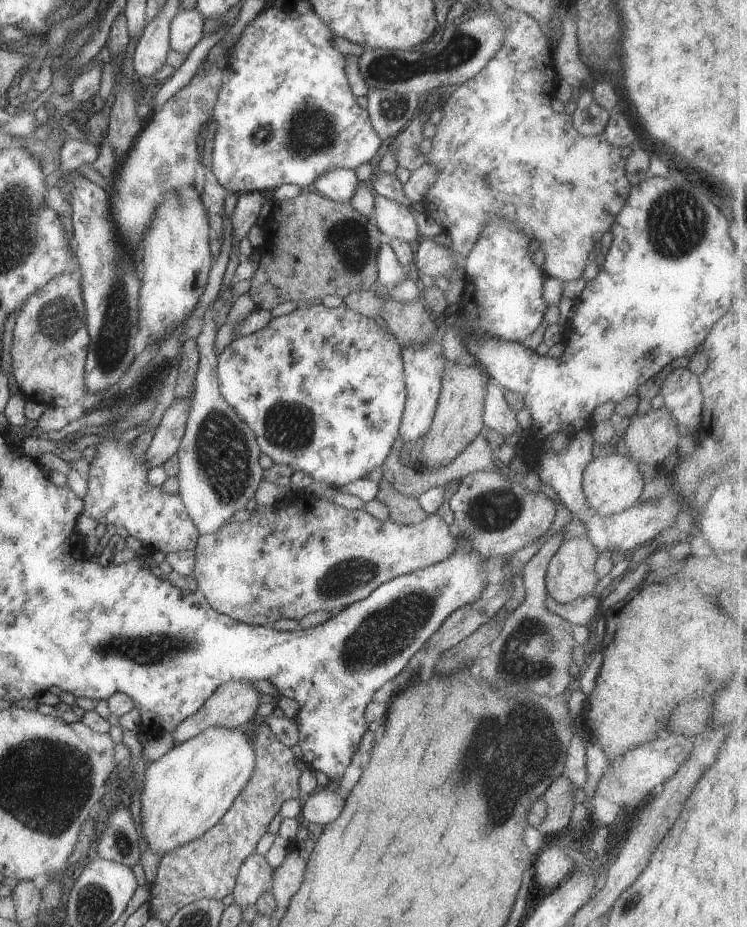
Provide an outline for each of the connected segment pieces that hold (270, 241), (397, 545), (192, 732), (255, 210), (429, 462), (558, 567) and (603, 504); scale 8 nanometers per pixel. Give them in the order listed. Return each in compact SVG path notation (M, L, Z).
M314 189L302 190L294 198L274 203L261 228L265 232L266 242L257 251L260 264L251 278L248 292L259 308L271 311L278 304L290 300L320 302L328 295L344 298L350 292L367 291L375 287L378 279L376 257L382 232L376 225L369 223L367 216L354 210L349 202L336 202Z
M300 493L279 506L256 508L245 522L226 523L218 530L215 530L215 532L200 535L194 549L195 565L192 575L196 579L198 590L206 597L209 605L216 612L247 625L260 625L264 627L265 623L268 622L268 626L272 629L272 624L281 618L294 618L300 621L306 614L316 612L317 610L327 610L328 612L332 612L332 610L341 611L355 602L364 600L373 590L376 590L376 587L393 578L400 575L409 575L411 572L416 572L417 570L425 569L426 567L442 562L456 550L457 540L455 538L450 532L448 523L437 514L428 515L428 518L425 518L424 522L417 525L401 525L392 522L390 519L382 522L364 510L350 510L322 497L305 496L303 493Z
M230 681L221 684L208 700L192 716L185 718L172 732L175 745L194 738L196 735L203 733L210 727L224 727L227 729L239 729L242 724L250 722L256 710L260 693L252 686L251 683L244 681Z
M258 191L238 195L236 206L231 214L231 221L234 235L242 240L250 232L250 229L256 225L256 220L260 218L264 199Z
M476 361L472 363L447 362L441 380L437 409L421 450L423 470L439 469L452 462L486 428L483 404L489 375Z
M585 536L571 539L559 546L547 568L545 587L548 596L552 596L555 601L562 604L574 602L580 597L593 596L592 592L596 590L596 584L600 579L595 569L598 555L599 552L596 551L593 542Z
M615 452L593 458L583 472L583 493L589 507L602 516L612 516L638 503L645 485L638 471L638 464L632 459Z

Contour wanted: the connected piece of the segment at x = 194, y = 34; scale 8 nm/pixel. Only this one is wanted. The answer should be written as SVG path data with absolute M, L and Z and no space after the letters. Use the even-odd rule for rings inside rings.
M196 7L180 10L169 26L170 48L188 56L202 38L203 24L204 16Z

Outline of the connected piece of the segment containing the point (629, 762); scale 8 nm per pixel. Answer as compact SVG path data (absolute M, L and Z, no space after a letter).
M676 733L658 734L650 742L641 744L622 756L609 762L598 782L595 795L603 796L614 804L630 809L630 804L636 807L648 798L650 791L660 788L692 753L694 738Z

